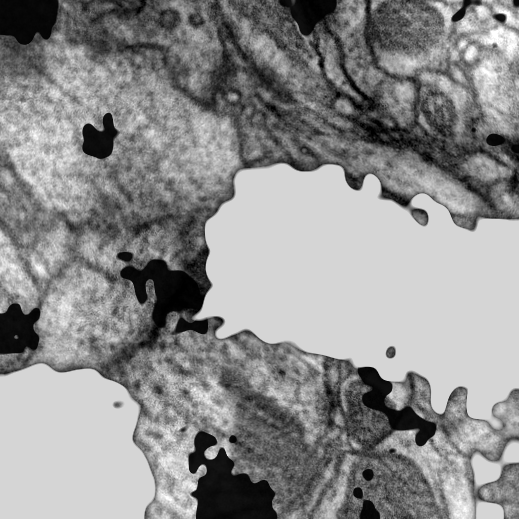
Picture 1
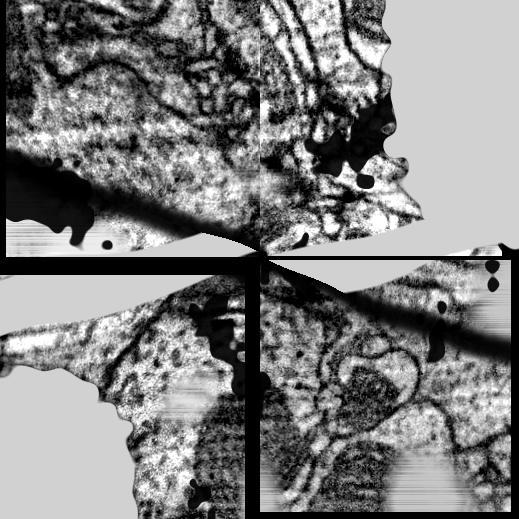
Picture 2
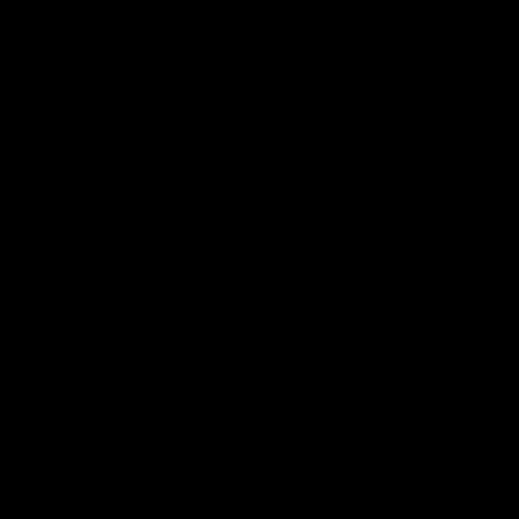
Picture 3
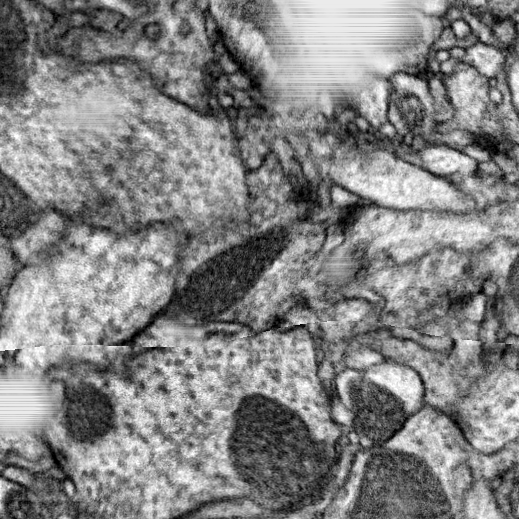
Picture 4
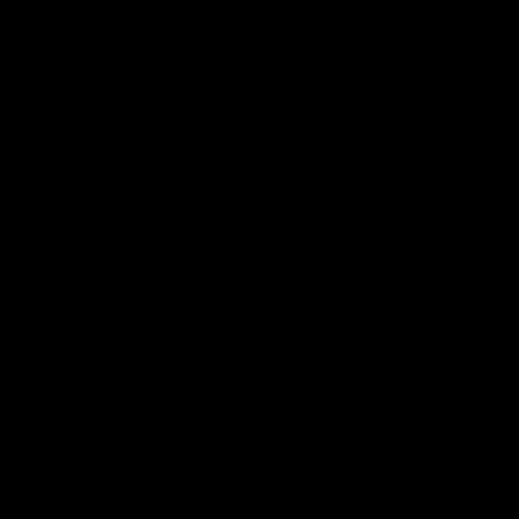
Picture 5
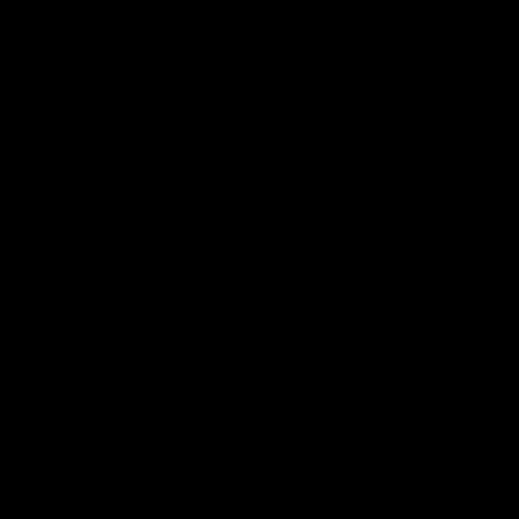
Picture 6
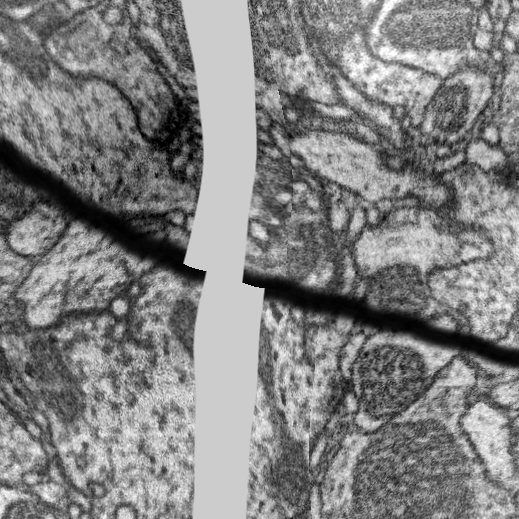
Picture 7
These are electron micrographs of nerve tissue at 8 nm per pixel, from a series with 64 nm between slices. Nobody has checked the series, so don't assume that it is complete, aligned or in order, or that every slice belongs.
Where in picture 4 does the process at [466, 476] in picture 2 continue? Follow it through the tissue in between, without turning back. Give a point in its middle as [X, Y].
[482, 466]

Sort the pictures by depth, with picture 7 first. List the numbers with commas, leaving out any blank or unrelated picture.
7, 1, 4, 2

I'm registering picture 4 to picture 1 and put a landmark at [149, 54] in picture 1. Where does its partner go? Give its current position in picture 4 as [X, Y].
[131, 66]

